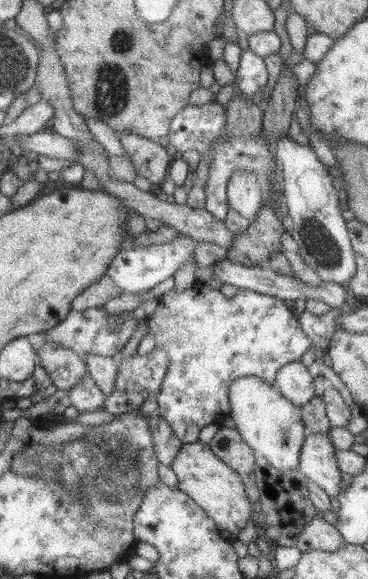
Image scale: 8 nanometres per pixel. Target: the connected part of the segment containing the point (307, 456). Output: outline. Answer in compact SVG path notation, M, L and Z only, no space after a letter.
M307 432L299 453L299 470L329 498L340 492L340 481L344 477L337 468L335 450L327 433Z

